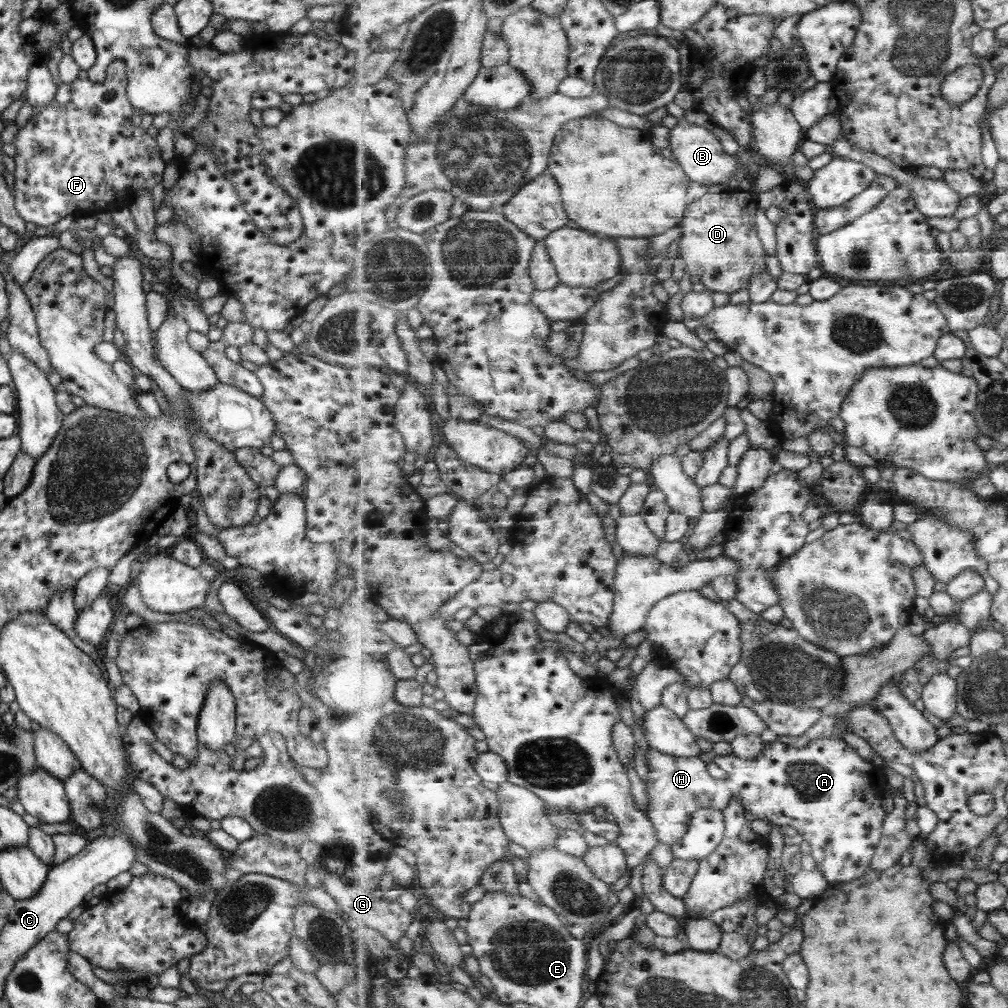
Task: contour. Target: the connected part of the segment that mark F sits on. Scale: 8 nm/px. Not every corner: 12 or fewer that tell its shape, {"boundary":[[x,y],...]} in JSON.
{"boundary":[[125,70],[58,83],[17,130],[12,198],[41,230],[159,183]]}

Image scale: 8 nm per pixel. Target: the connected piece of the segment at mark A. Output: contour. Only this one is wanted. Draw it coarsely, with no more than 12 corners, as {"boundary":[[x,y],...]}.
{"boundary":[[841,738],[712,760],[830,883],[883,838],[875,764]]}

